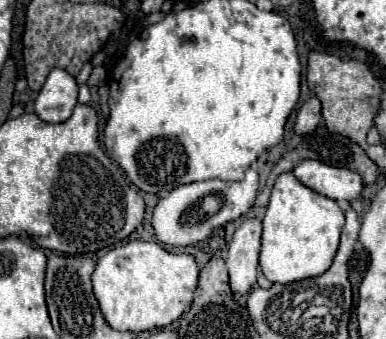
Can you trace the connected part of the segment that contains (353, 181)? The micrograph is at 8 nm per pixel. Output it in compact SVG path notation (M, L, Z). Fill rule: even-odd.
M301 161L293 169L295 177L317 191L319 195L331 197L335 201L355 201L361 199L363 193L363 177L357 171L351 169L341 169L341 167L331 167L321 161Z

